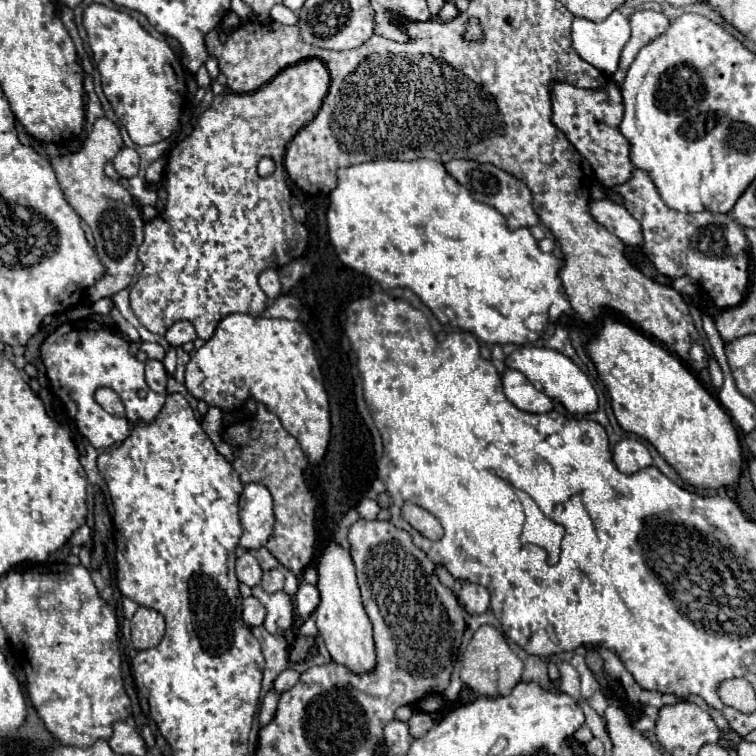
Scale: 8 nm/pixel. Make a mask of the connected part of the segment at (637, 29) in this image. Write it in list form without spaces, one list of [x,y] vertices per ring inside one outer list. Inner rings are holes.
[[[640,10],[640,12],[634,12],[630,16],[630,26],[632,26],[632,36],[630,36],[628,44],[624,46],[622,58],[620,58],[620,66],[618,66],[616,74],[612,76],[618,84],[622,84],[624,74],[626,74],[628,66],[632,64],[632,60],[636,58],[638,50],[642,46],[646,46],[648,42],[656,40],[658,36],[662,36],[666,32],[666,28],[670,26],[670,20],[662,12]]]

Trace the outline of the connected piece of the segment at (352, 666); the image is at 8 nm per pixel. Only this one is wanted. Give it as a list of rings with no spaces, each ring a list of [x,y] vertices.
[[[330,542],[318,564],[318,590],[320,604],[314,610],[318,634],[324,638],[326,648],[336,664],[346,666],[354,674],[368,674],[376,668],[376,652],[372,642],[372,624],[364,612],[360,590],[356,584],[356,570],[348,550]]]

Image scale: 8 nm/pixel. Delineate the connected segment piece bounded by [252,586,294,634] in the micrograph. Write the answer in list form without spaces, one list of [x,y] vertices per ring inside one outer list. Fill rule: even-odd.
[[[254,586],[252,596],[256,596],[268,612],[266,620],[264,620],[264,628],[270,634],[282,634],[284,630],[288,630],[292,626],[294,608],[292,608],[292,598],[286,592],[268,594],[262,590],[262,586]]]

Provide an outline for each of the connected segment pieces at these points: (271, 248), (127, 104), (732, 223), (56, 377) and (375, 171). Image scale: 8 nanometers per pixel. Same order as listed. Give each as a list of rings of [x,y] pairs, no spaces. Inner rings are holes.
[[[310,58],[284,68],[256,92],[216,96],[212,106],[198,118],[192,134],[170,152],[164,178],[158,184],[146,182],[146,188],[164,188],[168,192],[164,214],[145,222],[144,242],[138,248],[144,270],[130,290],[132,310],[150,332],[164,334],[174,322],[188,320],[194,324],[198,338],[210,340],[224,316],[236,312],[258,316],[266,308],[268,298],[258,286],[260,272],[300,258],[308,244],[308,230],[300,228],[300,222],[290,212],[290,190],[282,164],[284,150],[296,132],[316,116],[328,94],[328,86],[328,68],[320,60]],[[262,156],[276,162],[270,178],[260,178],[256,172]]]
[[[104,4],[86,6],[82,24],[88,32],[94,62],[102,76],[104,96],[132,142],[146,146],[166,140],[180,124],[178,100],[186,90],[186,70],[176,54],[164,40],[150,36],[130,14]]]
[[[634,170],[632,178],[626,184],[618,186],[616,190],[622,194],[626,210],[640,222],[640,226],[642,226],[642,250],[652,260],[652,264],[656,266],[656,270],[660,274],[664,274],[672,280],[680,278],[680,276],[694,278],[710,294],[710,298],[714,298],[718,308],[732,308],[744,300],[746,288],[750,282],[750,260],[746,254],[744,230],[730,214],[714,214],[708,210],[696,212],[696,214],[682,214],[682,212],[668,208],[664,204],[664,200],[660,198],[660,194],[656,192],[656,186],[654,186],[650,174],[644,170]]]
[[[94,320],[62,324],[40,346],[40,358],[46,366],[46,374],[54,394],[64,404],[66,414],[72,418],[80,434],[86,436],[88,442],[98,450],[124,442],[132,432],[132,422],[140,418],[154,420],[154,416],[160,412],[166,400],[166,394],[158,394],[148,388],[144,380],[144,364],[138,362],[128,348],[130,346],[124,338],[120,338],[116,332]],[[102,386],[112,388],[122,398],[126,406],[124,418],[108,414],[94,400],[94,392]],[[138,390],[146,390],[146,396],[140,398]]]
[[[376,160],[340,168],[338,186],[330,192],[326,218],[330,242],[336,246],[344,266],[376,280],[384,290],[396,286],[410,288],[442,325],[456,324],[486,344],[532,344],[540,334],[524,326],[530,314],[546,314],[550,320],[574,314],[558,274],[564,266],[562,260],[542,252],[528,228],[510,230],[496,208],[476,202],[440,162]]]

